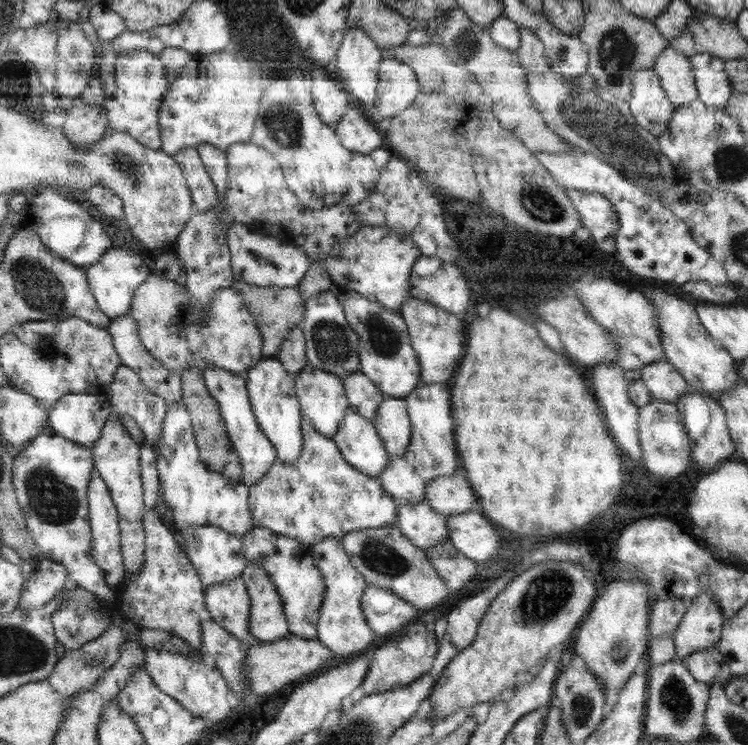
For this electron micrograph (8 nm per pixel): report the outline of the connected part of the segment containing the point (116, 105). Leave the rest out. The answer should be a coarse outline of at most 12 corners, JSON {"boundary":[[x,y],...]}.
{"boundary":[[118,53],[108,124],[160,149],[169,91],[158,56]]}

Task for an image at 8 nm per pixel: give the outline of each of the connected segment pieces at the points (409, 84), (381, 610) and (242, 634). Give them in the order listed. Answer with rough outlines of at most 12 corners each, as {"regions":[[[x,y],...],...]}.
{"regions":[[[386,58],[378,68],[375,115],[384,123],[420,94],[415,73]],[[368,584],[361,597],[368,626],[394,636],[420,611]],[[242,578],[205,588],[213,621],[249,646],[250,600]]]}

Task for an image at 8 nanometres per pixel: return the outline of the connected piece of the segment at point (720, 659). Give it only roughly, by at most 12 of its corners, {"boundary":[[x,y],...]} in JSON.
{"boundary":[[716,646],[690,654],[682,662],[707,685],[732,679]]}

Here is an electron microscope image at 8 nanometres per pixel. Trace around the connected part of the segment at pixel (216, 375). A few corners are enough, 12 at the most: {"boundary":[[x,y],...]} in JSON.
{"boundary":[[205,362],[203,377],[218,402],[254,486],[277,452],[258,426],[245,376]]}

